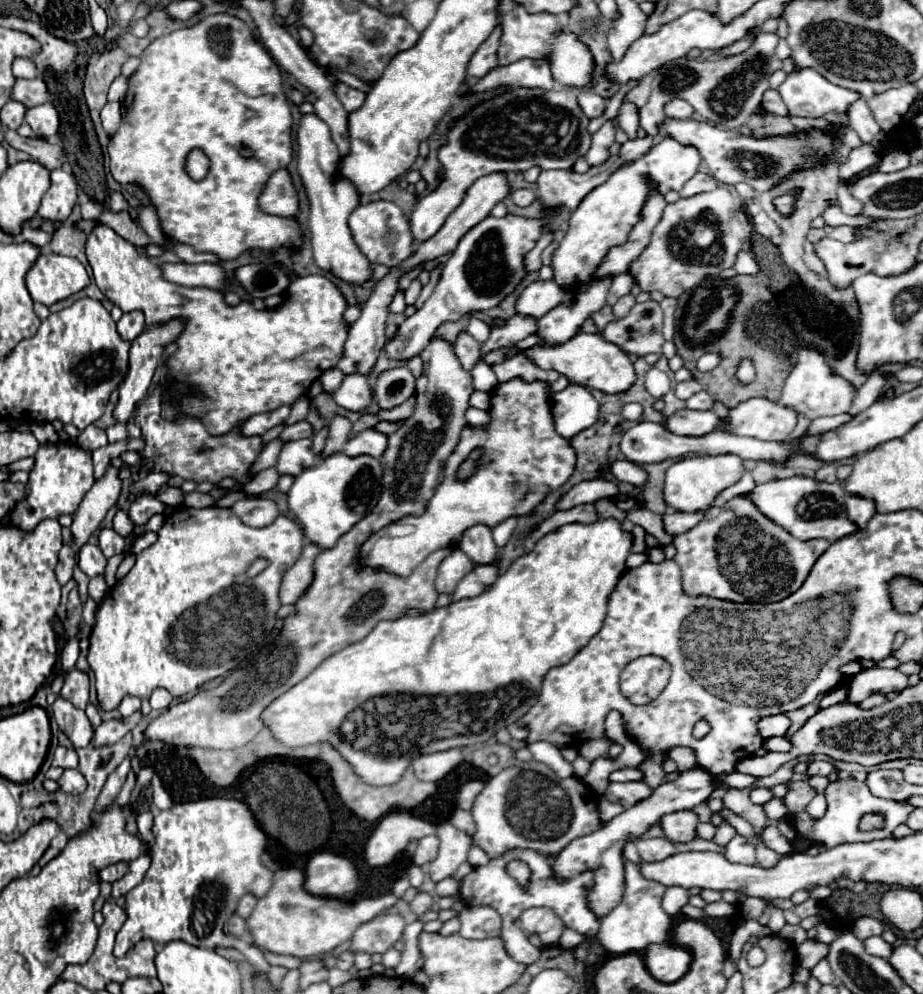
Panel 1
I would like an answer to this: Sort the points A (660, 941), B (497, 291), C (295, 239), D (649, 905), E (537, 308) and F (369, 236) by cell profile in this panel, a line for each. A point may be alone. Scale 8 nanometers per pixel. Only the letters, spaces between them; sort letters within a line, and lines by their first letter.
A D
B
C
E
F

